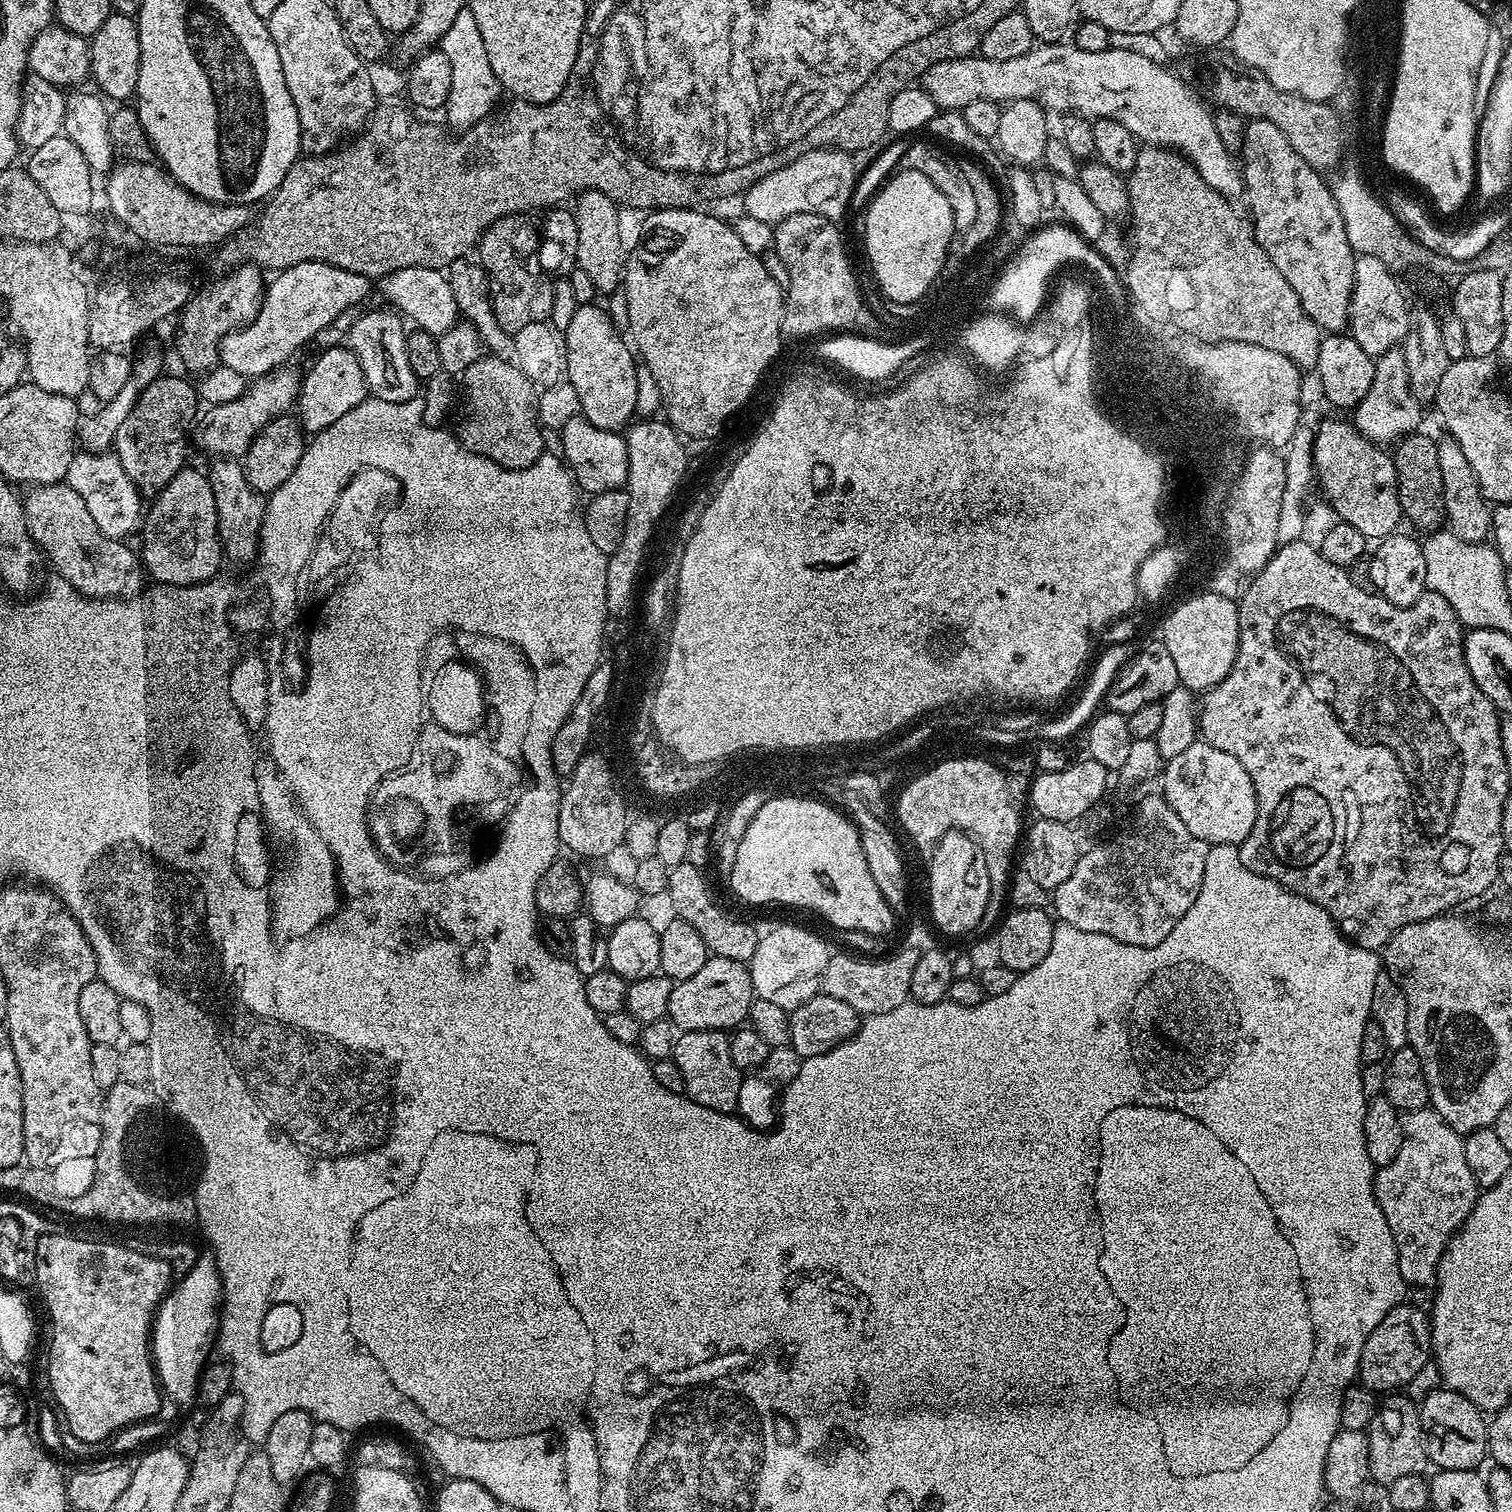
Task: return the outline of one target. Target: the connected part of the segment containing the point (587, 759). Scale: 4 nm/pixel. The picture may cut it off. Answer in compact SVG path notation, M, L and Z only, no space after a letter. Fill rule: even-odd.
M587 751L578 762L578 766L574 766L572 775L567 777L566 787L560 793L560 843L576 856L592 858L595 854L601 853L608 858L608 849L620 840L623 826L623 809L619 797L612 790L606 761L596 759Z

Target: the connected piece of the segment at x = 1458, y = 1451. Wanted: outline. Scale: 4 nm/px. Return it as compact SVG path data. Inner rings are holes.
M1439 1387L1426 1393L1424 1401L1421 1399L1418 1404L1428 1459L1433 1465L1436 1464L1437 1469L1479 1469L1479 1464L1489 1459L1488 1420L1485 1413L1476 1408L1470 1398L1458 1394L1450 1387Z

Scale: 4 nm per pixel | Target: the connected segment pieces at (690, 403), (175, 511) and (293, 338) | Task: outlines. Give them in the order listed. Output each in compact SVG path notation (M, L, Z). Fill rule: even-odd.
M699 207L694 208L657 208L655 210L649 211L647 213L648 216L644 220L644 237L640 240L640 245L637 246L636 249L629 251L627 253L626 259L623 262L623 273L622 273L622 291L624 292L626 298L628 299L629 306L629 318L630 318L630 336L634 341L635 351L638 353L639 359L647 365L648 369L652 374L654 374L654 378L658 378L658 390L662 390L662 398L664 399L662 405L663 415L666 417L667 423L671 424L673 428L676 429L677 432L680 433L681 437L689 438L688 436L716 436L720 431L724 428L724 423L726 425L736 416L739 406L741 404L746 403L745 397L748 396L748 392L752 391L752 386L756 383L756 378L759 375L759 372L764 366L770 361L770 359L774 359L781 355L782 350L780 350L780 336L782 337L782 333L784 332L784 301L786 299L785 289L780 288L778 282L774 280L766 272L766 266L763 265L762 259L759 255L751 252L750 249L747 248L745 242L742 242L741 238L739 238L736 233L735 227L731 223L728 224L724 220L719 220L716 216L711 216L710 213L704 212L708 210L701 210Z
M185 466L153 497L147 507L144 540L138 555L145 573L155 583L184 587L207 583L224 562L223 545L219 541L217 506L207 475Z
M321 260L292 264L281 269L275 276L273 281L271 279L267 283L263 302L251 323L236 329L220 341L220 363L249 378L264 376L287 363L297 348L308 343L328 326L330 328L348 307L361 305L360 302L369 294L373 284L369 276L354 274L353 271L342 270L333 264L322 263Z

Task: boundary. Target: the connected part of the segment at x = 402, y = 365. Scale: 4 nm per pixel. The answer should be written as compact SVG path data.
M365 311L347 329L346 344L358 358L358 366L362 366L362 374L368 383L369 393L375 399L397 404L417 399L418 381L414 370L410 370L410 361L406 359L408 332L406 327L404 328L405 321L395 311L388 311L390 312Z

